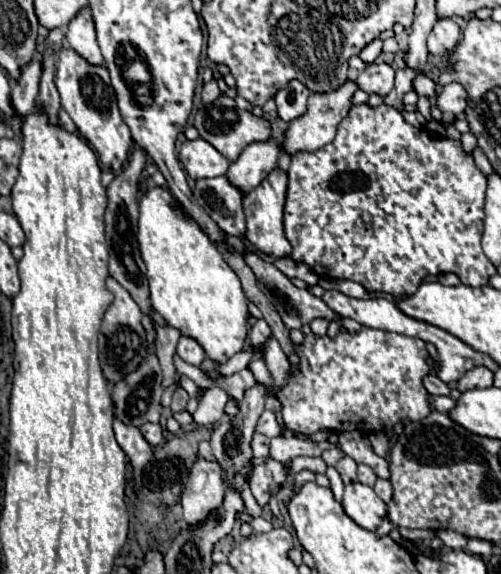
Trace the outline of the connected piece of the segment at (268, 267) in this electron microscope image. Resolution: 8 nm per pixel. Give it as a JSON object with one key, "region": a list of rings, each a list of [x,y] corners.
{"region":[[[223,234],[221,244],[227,246],[227,250],[237,252],[237,254],[243,256],[245,264],[253,270],[253,274],[255,274],[255,278],[257,278],[257,286],[261,288],[261,292],[265,294],[265,298],[277,308],[277,312],[279,312],[279,316],[281,316],[281,320],[285,322],[287,328],[301,328],[301,326],[307,326],[307,324],[311,324],[315,318],[341,320],[341,316],[339,316],[337,312],[333,312],[333,310],[331,310],[321,298],[313,296],[309,290],[299,290],[297,286],[293,286],[293,282],[291,282],[283,272],[277,270],[275,264],[263,260],[263,258],[261,258],[259,254],[255,254],[255,252],[249,252],[249,250],[245,248],[245,244],[243,244],[241,238],[237,238],[237,236],[229,236],[229,234]]]}

